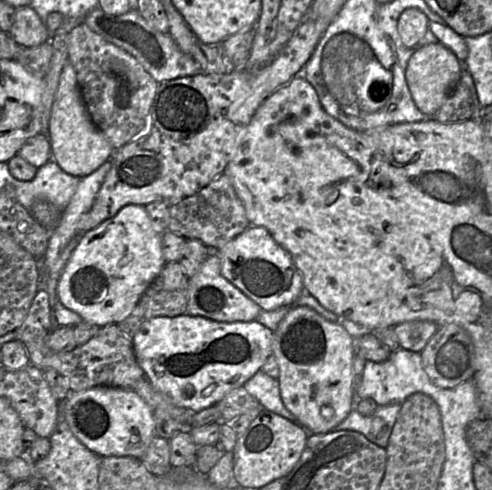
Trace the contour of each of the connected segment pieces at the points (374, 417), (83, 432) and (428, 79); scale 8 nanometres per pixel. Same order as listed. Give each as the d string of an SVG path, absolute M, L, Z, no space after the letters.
M400 403L377 406L375 412L370 416L363 416L352 409L349 415L332 431L357 431L372 443L385 448L388 445L401 406Z
M96 386L69 391L65 419L78 441L99 457L132 456L141 459L155 437L152 408L130 388Z
M438 42L424 45L411 55L405 78L417 108L426 116L433 116L445 103L462 75L462 62L447 46Z

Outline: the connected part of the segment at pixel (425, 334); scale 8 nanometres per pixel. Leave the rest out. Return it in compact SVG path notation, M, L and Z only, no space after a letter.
M426 320L405 321L394 326L400 347L419 353L438 329L436 323Z

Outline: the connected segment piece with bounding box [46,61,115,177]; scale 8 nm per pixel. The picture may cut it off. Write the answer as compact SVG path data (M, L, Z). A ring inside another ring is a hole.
M67 61L63 66L58 88L52 105L46 133L52 151L52 159L66 173L84 177L110 160L115 151L111 143L94 125L83 102L73 65Z

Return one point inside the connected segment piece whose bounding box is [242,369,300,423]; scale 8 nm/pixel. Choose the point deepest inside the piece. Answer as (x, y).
(265, 389)

